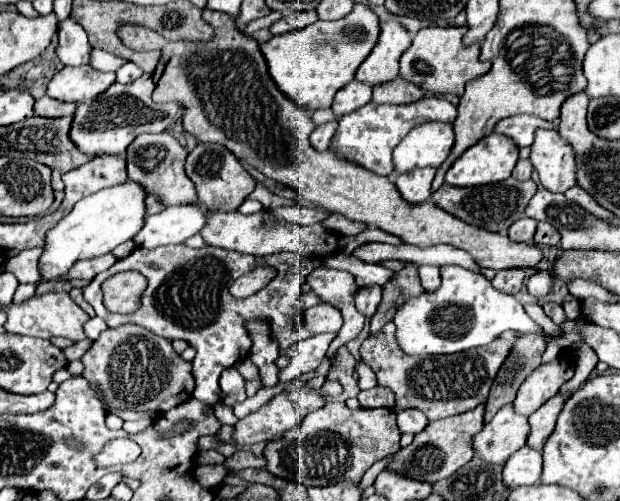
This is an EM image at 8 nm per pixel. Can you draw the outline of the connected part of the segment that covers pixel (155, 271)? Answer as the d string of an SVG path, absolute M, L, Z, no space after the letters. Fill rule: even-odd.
M165 245L165 247L155 247L155 249L135 249L129 257L125 259L119 259L115 265L112 265L107 271L99 273L91 285L87 285L83 289L83 295L85 299L93 305L97 317L101 317L109 327L119 327L123 323L135 323L135 325L141 325L141 327L147 327L151 329L153 333L169 339L169 341L175 341L175 339L183 339L187 341L191 347L197 349L197 357L193 359L193 377L195 377L195 391L193 395L209 405L217 403L219 401L219 375L225 367L233 367L239 359L245 359L249 355L249 349L251 349L251 337L249 337L249 331L245 327L245 323L249 319L267 319L273 311L273 303L275 303L275 295L279 293L279 289L287 289L287 287L293 287L293 285L303 285L303 275L299 271L301 267L301 259L299 263L283 263L283 253L281 255L265 255L265 257L253 257L253 255L243 255L243 253L233 253L233 251L225 251L225 249L219 249L219 247L201 247L201 249L191 249L187 245ZM261 265L271 265L277 269L277 277L265 287L261 289L259 293L255 293L253 297L249 299L235 299L231 293L229 293L229 287L233 285L233 281L249 271L253 271L255 267L261 267ZM135 270L139 271L141 275L147 277L147 289L143 291L141 295L141 307L133 313L133 315L121 315L121 313L111 313L105 309L103 305L103 293L101 293L101 283L109 277L113 277L115 273Z

